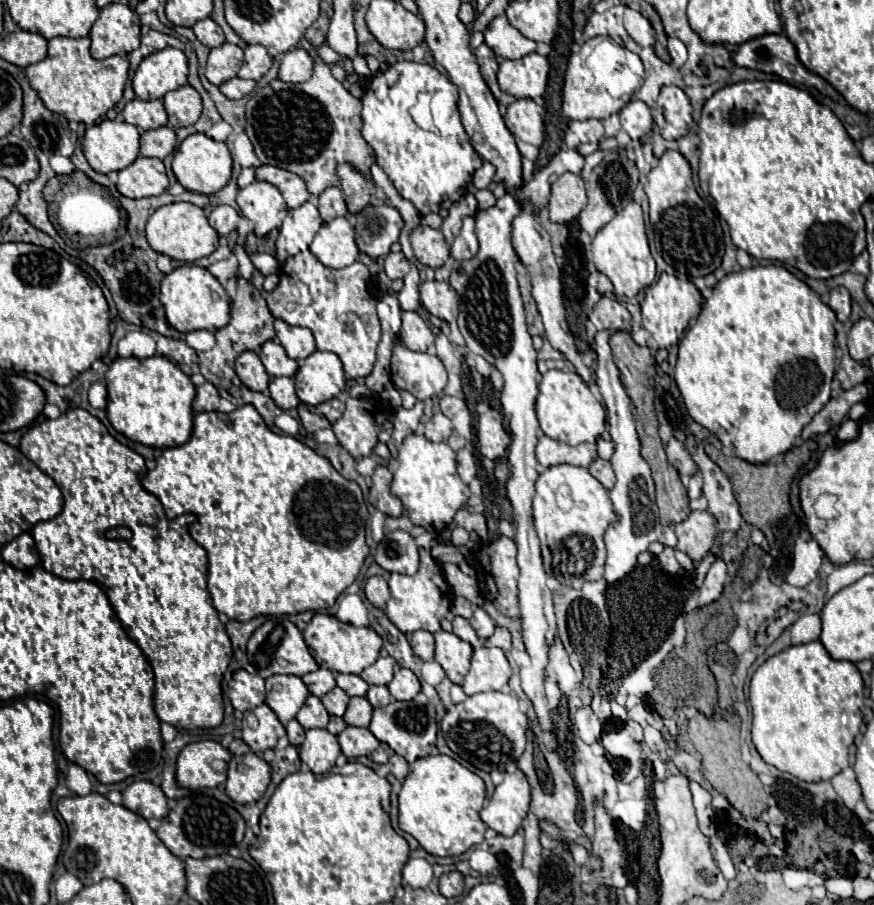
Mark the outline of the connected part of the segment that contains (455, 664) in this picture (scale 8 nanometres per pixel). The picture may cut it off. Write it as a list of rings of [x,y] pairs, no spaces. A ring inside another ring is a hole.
[[[436,632],[436,662],[444,668],[446,676],[454,682],[460,684],[464,682],[464,676],[468,674],[470,668],[470,656],[472,656],[472,646],[464,640],[460,640],[452,632]]]

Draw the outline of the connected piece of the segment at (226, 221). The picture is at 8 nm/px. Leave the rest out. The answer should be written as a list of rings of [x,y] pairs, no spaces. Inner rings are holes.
[[[216,206],[210,210],[208,214],[208,220],[210,220],[210,226],[220,234],[220,236],[226,236],[230,234],[232,230],[238,228],[238,222],[240,222],[240,214],[232,208],[232,206]]]

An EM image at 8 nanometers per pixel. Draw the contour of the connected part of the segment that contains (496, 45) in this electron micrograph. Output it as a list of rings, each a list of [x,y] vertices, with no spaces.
[[[506,16],[494,18],[488,24],[488,28],[484,30],[484,38],[486,38],[486,44],[494,50],[496,56],[508,58],[508,60],[520,60],[526,54],[532,54],[538,46],[534,40],[528,40],[526,36],[522,36],[508,22]]]

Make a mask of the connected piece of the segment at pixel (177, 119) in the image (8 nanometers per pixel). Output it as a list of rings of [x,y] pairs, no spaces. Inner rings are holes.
[[[184,84],[184,86],[168,92],[164,96],[164,106],[168,112],[168,122],[174,128],[190,126],[202,114],[202,98],[190,84]]]

